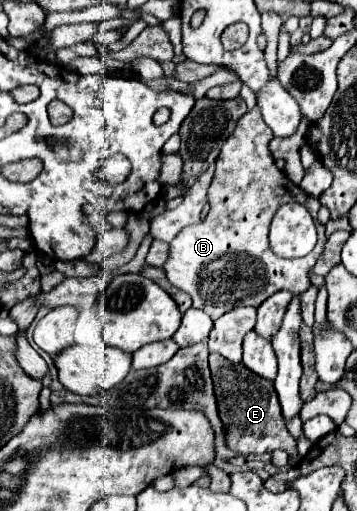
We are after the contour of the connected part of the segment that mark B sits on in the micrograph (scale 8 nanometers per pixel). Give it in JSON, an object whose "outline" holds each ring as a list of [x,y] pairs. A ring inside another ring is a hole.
{"outline":[[[258,105],[240,117],[234,133],[226,139],[216,159],[216,173],[208,187],[208,217],[180,231],[170,243],[170,257],[164,265],[168,281],[186,291],[192,297],[192,307],[206,311],[212,319],[222,317],[238,305],[258,307],[282,289],[300,295],[310,287],[308,273],[326,245],[324,225],[316,219],[320,201],[316,197],[308,199],[306,193],[274,165],[268,149],[272,137],[268,125],[262,121],[262,113],[258,113]],[[300,199],[304,199],[302,205],[306,205],[318,223],[318,245],[302,259],[280,259],[268,245],[270,221],[278,207]]]}

